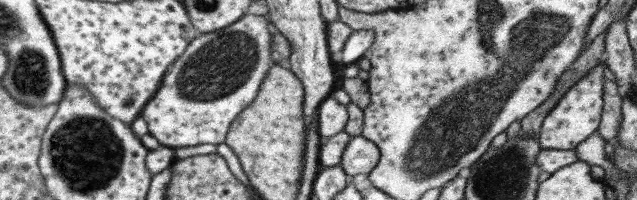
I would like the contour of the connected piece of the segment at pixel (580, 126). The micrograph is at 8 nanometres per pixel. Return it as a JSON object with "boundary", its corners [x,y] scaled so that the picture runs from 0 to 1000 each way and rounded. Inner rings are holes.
{"boundary":[[[945,305],[934,325],[929,355],[918,365],[904,415],[900,415],[874,500],[873,515],[863,540],[859,570],[854,570],[848,610],[848,645],[843,665],[843,710],[851,745],[901,745],[907,715],[917,705],[925,675],[929,675],[939,635],[943,545],[945,545],[945,440],[948,335],[953,335]]]}

